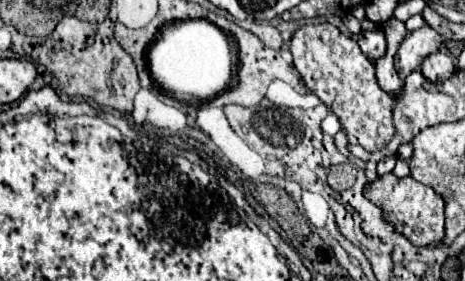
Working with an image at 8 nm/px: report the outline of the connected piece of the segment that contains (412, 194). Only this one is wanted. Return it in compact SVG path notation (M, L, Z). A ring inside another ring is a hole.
M383 174L377 180L369 182L363 190L367 200L383 210L383 218L395 226L395 232L403 234L415 246L431 246L439 244L445 236L445 214L443 214L443 198L437 196L429 186L413 180L411 176L397 178L395 174Z

